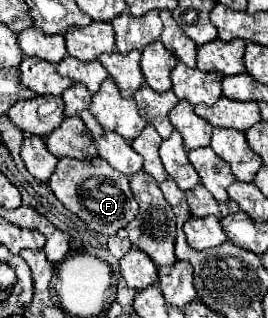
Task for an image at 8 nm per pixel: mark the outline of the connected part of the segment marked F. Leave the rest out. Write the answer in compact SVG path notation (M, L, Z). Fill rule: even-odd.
M98 156L92 160L60 158L50 178L50 190L64 208L74 212L90 230L102 236L116 236L116 232L126 228L138 210L138 202L130 192L128 178L116 174L116 170L112 170L110 164Z

